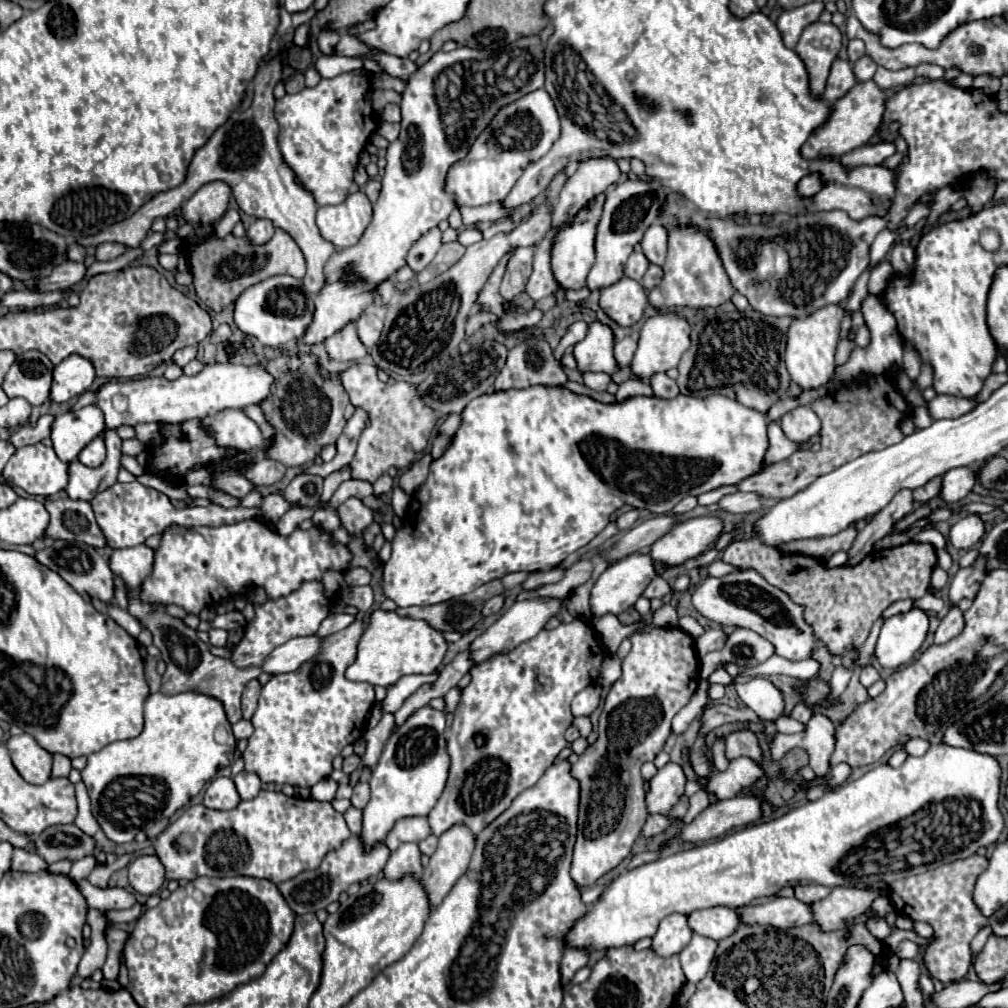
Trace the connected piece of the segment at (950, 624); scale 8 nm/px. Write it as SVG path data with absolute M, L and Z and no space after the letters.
M951 607L947 611L947 615L941 617L941 623L939 623L937 631L935 631L935 645L951 641L961 631L963 631L963 613L961 613L959 607Z

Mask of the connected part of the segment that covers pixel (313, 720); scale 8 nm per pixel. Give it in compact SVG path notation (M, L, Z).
M351 587L343 593L343 601L355 605L359 612L349 627L329 635L321 645L321 651L305 661L297 673L275 675L265 689L261 689L259 707L253 715L253 735L243 751L245 771L255 773L261 783L289 783L295 787L311 787L317 781L331 775L331 761L349 743L355 743L365 733L365 715L375 703L373 685L351 683L345 679L345 669L355 659L355 647L359 635L366 629L365 613L373 605L373 589Z

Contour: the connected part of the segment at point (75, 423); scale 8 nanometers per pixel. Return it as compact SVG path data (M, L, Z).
M87 405L73 413L63 413L55 417L55 427L51 429L51 441L57 457L65 463L77 459L81 449L93 441L105 429L103 413L95 405Z

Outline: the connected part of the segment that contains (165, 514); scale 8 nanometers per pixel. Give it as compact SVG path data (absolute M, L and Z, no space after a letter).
M131 481L131 483L115 483L111 487L107 487L105 491L97 493L91 501L91 507L95 511L95 519L99 529L105 535L105 541L111 549L123 549L123 547L135 547L145 543L147 537L155 535L155 533L163 533L167 527L177 525L177 527L199 527L199 525L225 525L225 523L235 523L239 519L255 519L255 517L263 517L259 507L233 507L233 509L225 509L221 505L209 505L209 507L183 507L177 509L167 495L141 485L139 481Z

